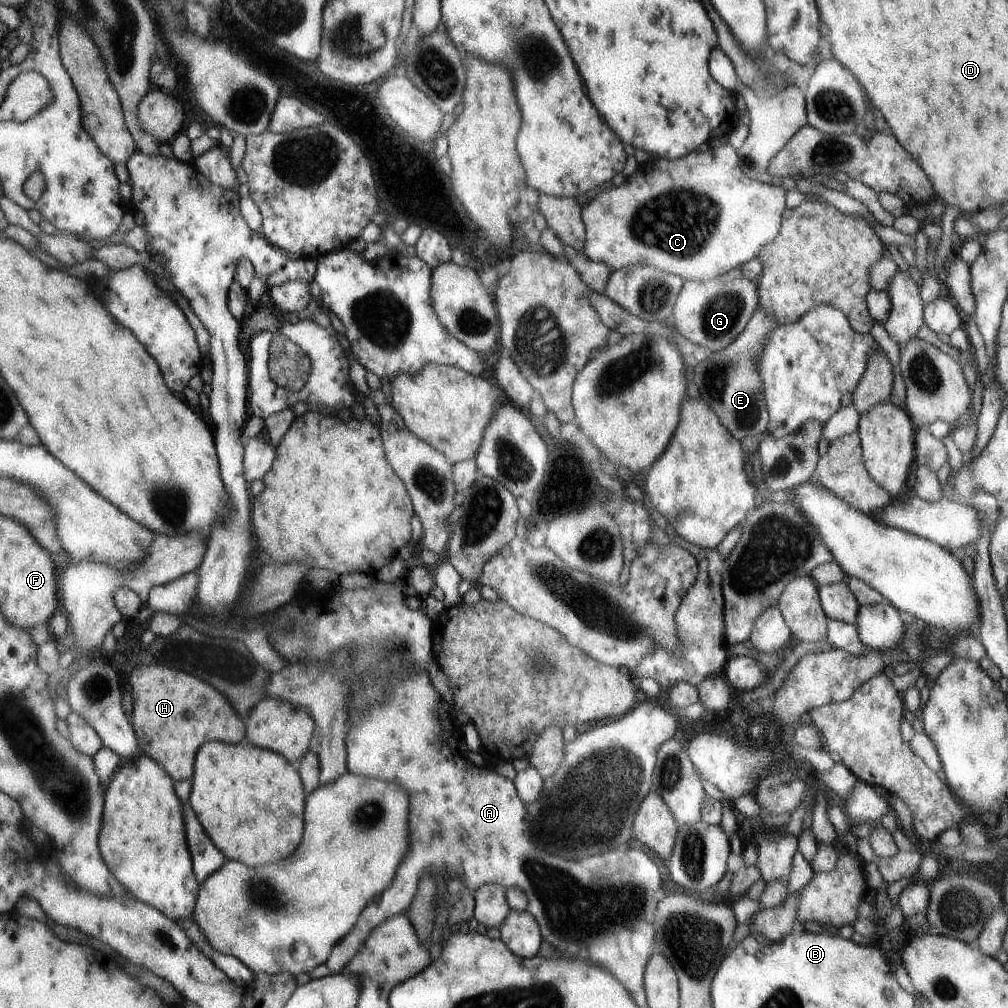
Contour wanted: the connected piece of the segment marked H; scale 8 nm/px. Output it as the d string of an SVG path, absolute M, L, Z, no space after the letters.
M162 664L136 666L130 683L134 697L132 721L142 752L157 760L174 780L193 780L200 748L207 742L242 744L247 720L220 690L178 668Z

